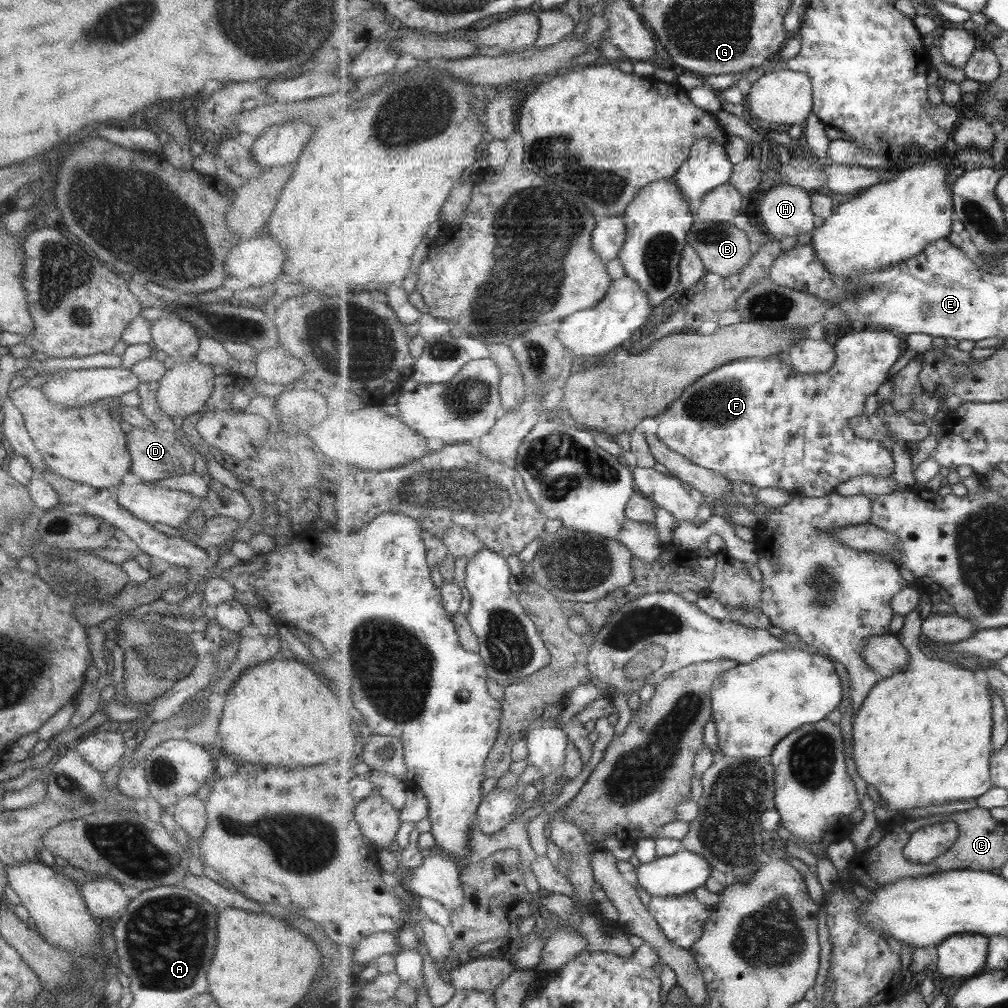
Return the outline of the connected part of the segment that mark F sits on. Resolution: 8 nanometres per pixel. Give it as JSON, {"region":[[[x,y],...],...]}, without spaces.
{"region":[[[867,327],[867,330],[851,330],[844,337],[841,337],[836,344],[836,359],[834,368],[827,370],[821,374],[802,374],[795,370],[793,366],[787,364],[778,364],[776,358],[763,360],[763,358],[747,358],[747,360],[735,360],[731,364],[725,364],[721,368],[701,377],[690,388],[687,388],[683,395],[676,401],[676,404],[671,404],[665,413],[655,416],[657,422],[656,434],[663,444],[667,444],[671,450],[679,452],[691,460],[698,466],[709,468],[714,472],[723,474],[729,481],[738,483],[747,483],[756,488],[783,488],[789,490],[794,497],[807,496],[809,498],[819,498],[835,493],[836,488],[857,476],[877,476],[877,477],[892,477],[896,468],[894,454],[890,447],[881,441],[874,441],[859,437],[851,425],[851,418],[861,416],[865,408],[865,402],[871,395],[875,395],[877,390],[881,388],[881,384],[888,382],[889,372],[895,366],[895,362],[901,358],[905,351],[905,346],[901,342],[901,338],[893,331],[874,330]]]}

